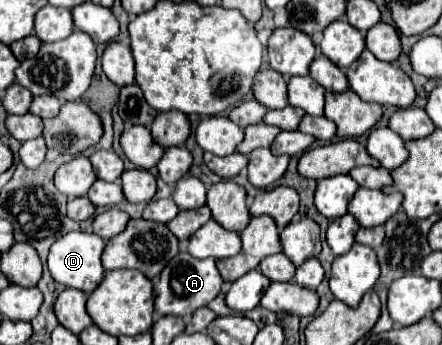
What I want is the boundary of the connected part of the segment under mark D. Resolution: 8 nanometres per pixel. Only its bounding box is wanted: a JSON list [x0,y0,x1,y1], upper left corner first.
[47,232,105,294]

